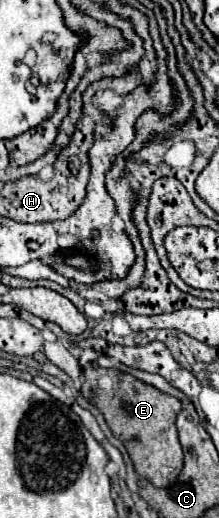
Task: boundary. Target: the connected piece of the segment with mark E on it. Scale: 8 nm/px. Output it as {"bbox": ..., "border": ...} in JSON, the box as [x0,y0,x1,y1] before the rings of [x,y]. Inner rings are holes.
{"bbox":[79,367,183,487],"border":[[[91,367],[85,371],[85,381],[79,391],[103,413],[113,435],[127,447],[135,471],[141,477],[149,479],[155,487],[167,487],[175,481],[175,477],[183,469],[183,449],[179,445],[175,429],[175,419],[181,411],[181,403],[175,397],[163,395],[155,387],[145,385],[131,375],[101,367]],[[165,469],[169,469],[171,473],[165,475]]]}

